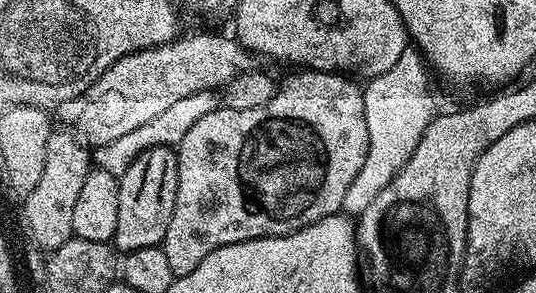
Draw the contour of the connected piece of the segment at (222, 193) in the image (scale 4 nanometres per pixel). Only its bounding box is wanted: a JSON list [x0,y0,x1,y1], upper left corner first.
[161,69,369,277]

